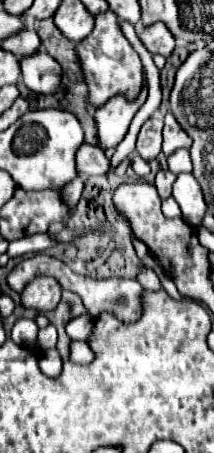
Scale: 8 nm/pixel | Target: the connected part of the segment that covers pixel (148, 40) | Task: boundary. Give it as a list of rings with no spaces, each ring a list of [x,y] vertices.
[[[137,22],[137,34],[143,42],[143,46],[151,52],[151,54],[161,54],[161,56],[169,56],[173,46],[175,46],[175,40],[171,36],[171,32],[167,30],[165,24],[161,22],[155,22],[155,24],[149,24],[149,26],[143,26],[141,22]]]

